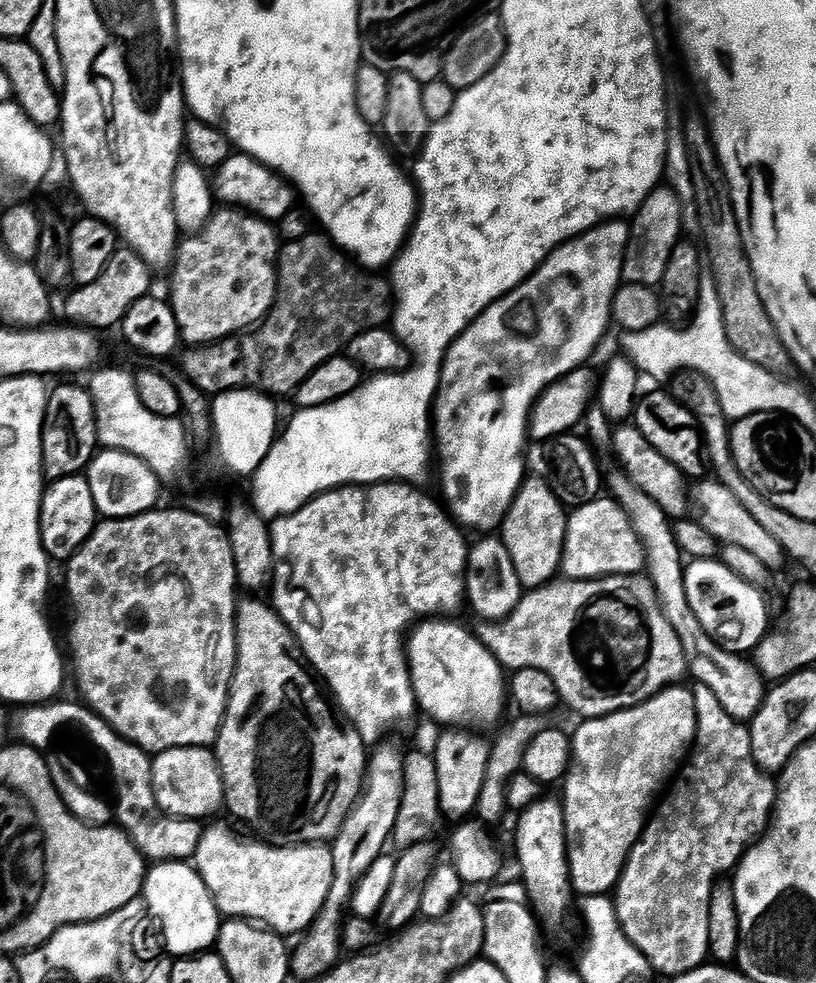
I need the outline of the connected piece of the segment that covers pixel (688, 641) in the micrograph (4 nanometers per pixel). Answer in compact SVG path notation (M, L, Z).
M615 467L609 472L607 469L607 491L612 491L609 492L611 499L615 500L620 505L620 509L630 518L632 529L644 543L646 575L651 580L660 604L664 608L664 619L674 626L682 642L684 652L688 656L691 675L696 675L703 687L714 690L716 697L720 699L720 705L727 709L729 716L735 717L738 722L751 721L758 709L764 705L766 695L764 677L760 675L760 671L751 659L729 650L715 636L706 631L702 622L698 622L698 614L694 614L690 606L690 594L686 590L684 577L686 557L676 541L673 521L662 510L662 506L650 494L646 494L642 486L638 486L632 480L623 467Z

